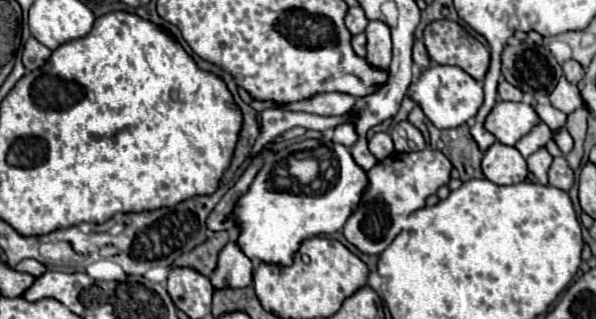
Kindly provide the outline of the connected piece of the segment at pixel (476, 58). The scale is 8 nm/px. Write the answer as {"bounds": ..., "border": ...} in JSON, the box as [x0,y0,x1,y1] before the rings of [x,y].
{"bounds":[424,19,490,81],"border":[[[448,19],[430,23],[424,31],[424,43],[432,61],[440,65],[458,65],[476,81],[484,79],[490,65],[490,51],[458,23]]]}

